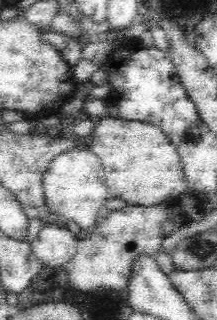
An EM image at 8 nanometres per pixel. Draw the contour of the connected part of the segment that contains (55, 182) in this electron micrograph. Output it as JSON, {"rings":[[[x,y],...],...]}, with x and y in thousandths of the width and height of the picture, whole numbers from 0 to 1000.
{"rings":[[[336,466],[253,491],[207,553],[198,591],[207,628],[235,659],[276,672],[369,731],[442,694],[452,666],[498,625],[498,603],[470,550],[475,525],[452,491],[415,466]]]}

